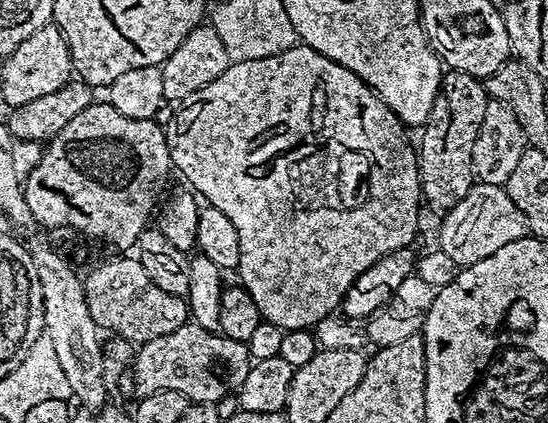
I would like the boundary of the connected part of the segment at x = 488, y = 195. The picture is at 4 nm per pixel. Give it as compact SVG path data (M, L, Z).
M473 183L472 188L450 211L443 213L440 224L439 251L450 254L453 265L467 266L490 258L502 246L509 242L518 242L518 238L529 235L526 214L510 202L510 194L498 184Z

